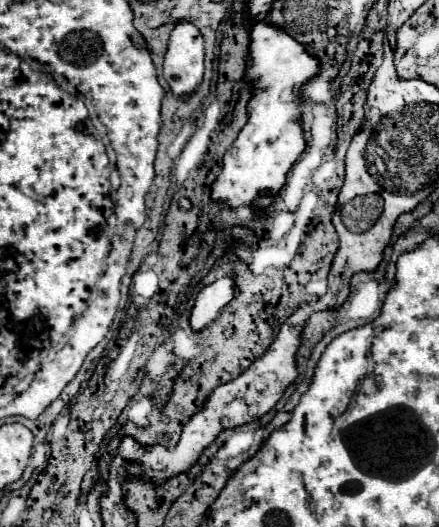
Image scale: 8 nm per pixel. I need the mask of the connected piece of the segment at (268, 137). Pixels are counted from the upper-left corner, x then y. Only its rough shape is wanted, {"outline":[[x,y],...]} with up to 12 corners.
{"outline":[[246,105],[212,201],[276,197],[306,149],[300,105]]}

